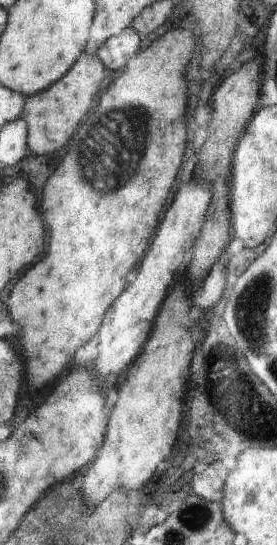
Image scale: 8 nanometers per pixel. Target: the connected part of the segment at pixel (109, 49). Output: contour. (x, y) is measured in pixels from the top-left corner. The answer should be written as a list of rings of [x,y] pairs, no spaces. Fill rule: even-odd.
[[[131,26],[118,35],[110,37],[111,40],[107,39],[107,44],[103,44],[103,48],[98,48],[95,53],[109,70],[121,70],[133,58],[133,54],[137,52],[141,40],[137,36],[137,31],[131,30]]]

